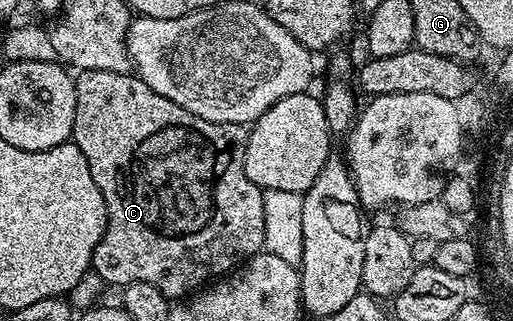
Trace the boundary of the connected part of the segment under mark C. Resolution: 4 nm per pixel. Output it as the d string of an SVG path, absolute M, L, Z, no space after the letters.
M83 71L77 76L74 88L76 89L76 117L72 142L78 146L80 153L84 153L84 161L88 161L88 169L92 169L92 181L96 181L96 189L100 189L106 206L106 228L94 250L92 264L93 274L97 275L103 284L111 283L115 289L124 288L129 283L156 285L156 289L164 292L167 299L178 301L235 270L250 256L259 254L265 248L264 191L246 175L248 135L239 124L204 121L188 113L188 109L176 105L176 101L168 101L168 97L160 97L160 93L152 90L134 73Z

